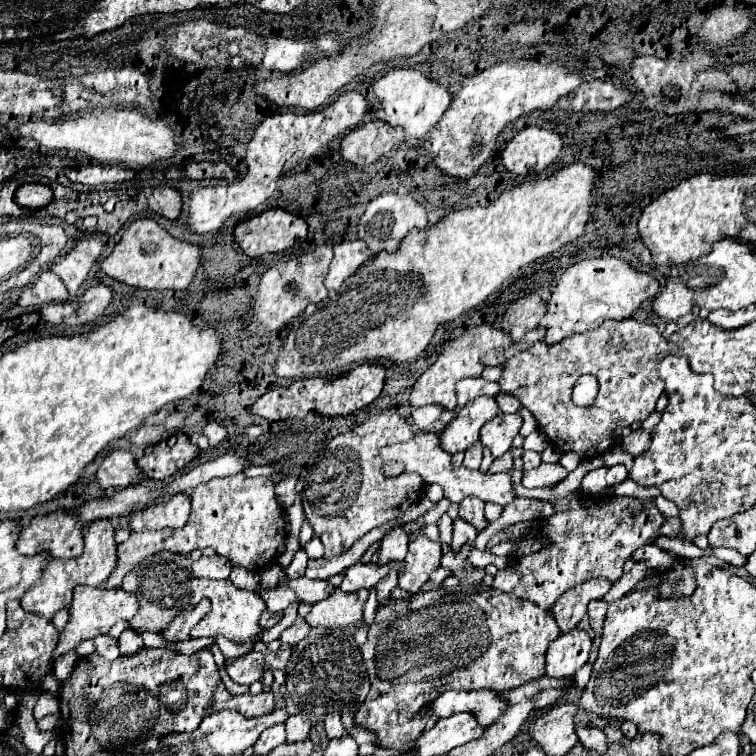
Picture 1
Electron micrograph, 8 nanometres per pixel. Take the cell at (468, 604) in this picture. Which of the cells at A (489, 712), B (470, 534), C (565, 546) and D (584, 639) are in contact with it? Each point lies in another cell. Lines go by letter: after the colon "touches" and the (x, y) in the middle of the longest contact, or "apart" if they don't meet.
A: touches (452, 689)
B: apart
C: touches (520, 598)
D: touches (546, 650)

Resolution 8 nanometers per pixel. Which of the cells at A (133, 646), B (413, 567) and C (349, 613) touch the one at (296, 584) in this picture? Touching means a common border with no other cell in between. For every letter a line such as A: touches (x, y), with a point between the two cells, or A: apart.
A: apart
B: apart
C: touches (324, 598)

